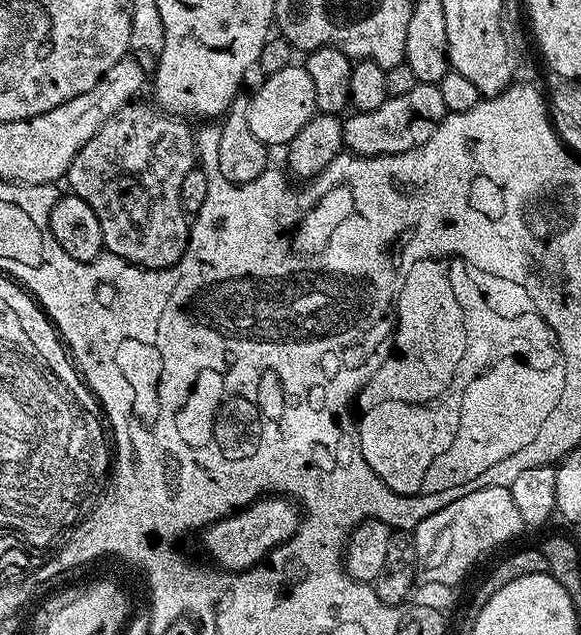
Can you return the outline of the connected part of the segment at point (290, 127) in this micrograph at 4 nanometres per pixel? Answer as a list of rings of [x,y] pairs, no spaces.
[[[294,63],[283,67],[283,71],[275,71],[264,78],[265,82],[249,97],[247,123],[251,123],[251,132],[266,147],[273,145],[288,146],[299,131],[317,112],[315,103],[315,87],[311,83],[311,75],[307,75],[304,64]]]

